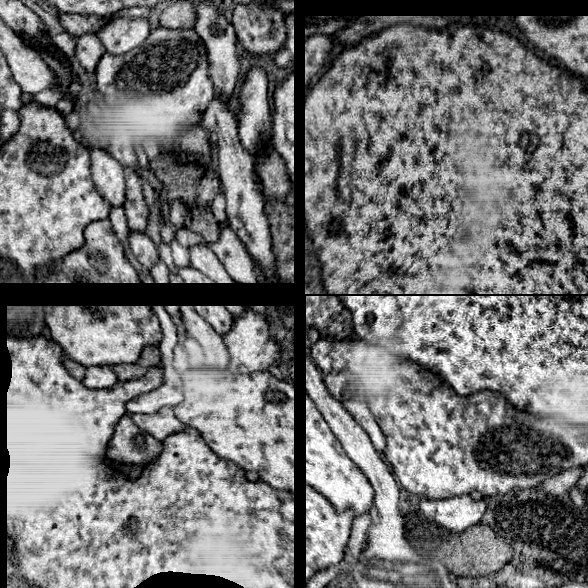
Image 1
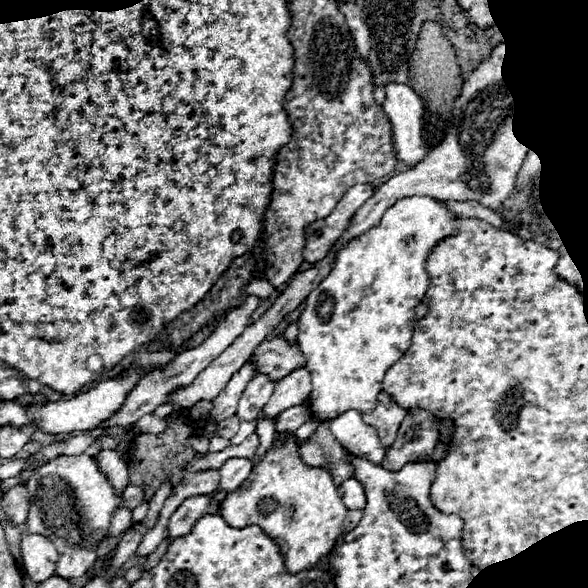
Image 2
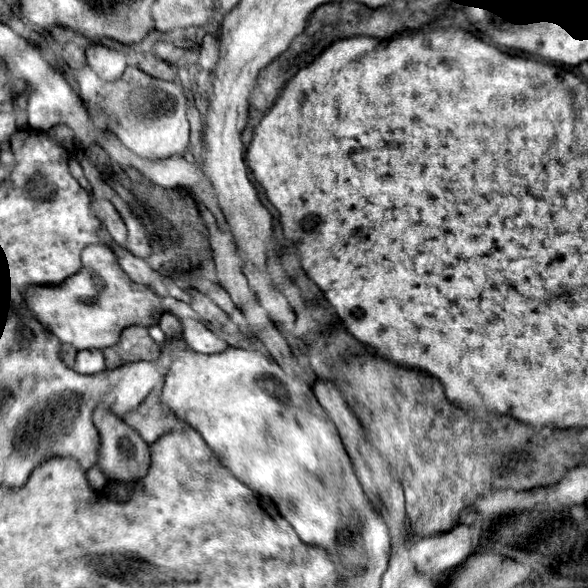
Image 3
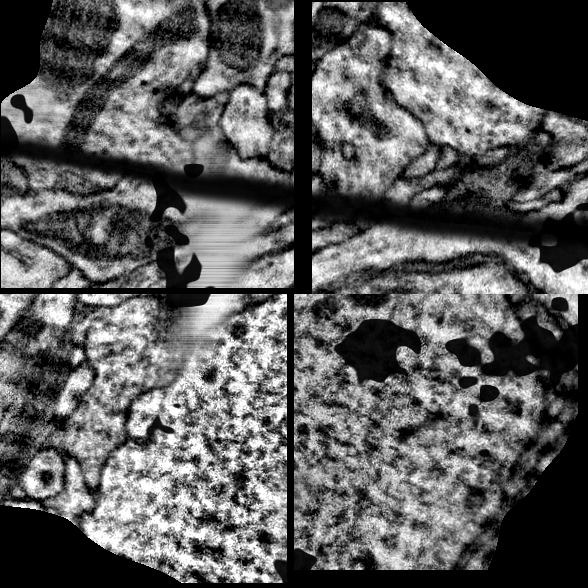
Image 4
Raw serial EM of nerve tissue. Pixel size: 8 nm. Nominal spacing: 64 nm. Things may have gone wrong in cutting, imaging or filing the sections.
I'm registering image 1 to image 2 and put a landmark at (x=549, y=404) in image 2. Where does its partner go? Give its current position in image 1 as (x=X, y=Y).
(x=124, y=570)

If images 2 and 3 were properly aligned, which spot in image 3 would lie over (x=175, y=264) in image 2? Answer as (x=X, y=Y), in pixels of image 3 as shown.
(x=349, y=255)

